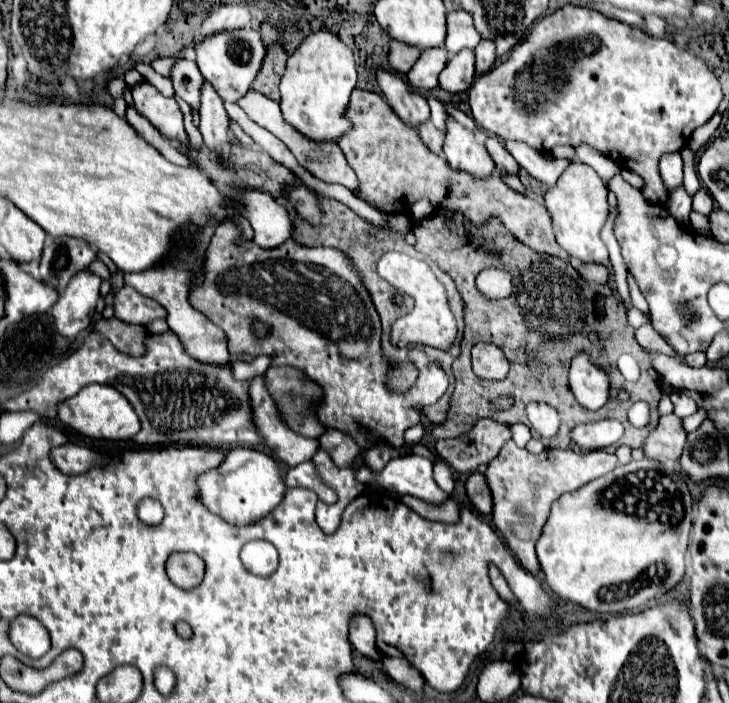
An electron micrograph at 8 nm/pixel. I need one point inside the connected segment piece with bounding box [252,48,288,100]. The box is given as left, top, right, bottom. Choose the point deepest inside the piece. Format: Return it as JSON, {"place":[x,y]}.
{"place":[268,78]}

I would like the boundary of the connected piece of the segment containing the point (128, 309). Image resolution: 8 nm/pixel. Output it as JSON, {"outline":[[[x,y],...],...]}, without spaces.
{"outline":[[[124,286],[114,294],[114,318],[128,324],[148,326],[156,318],[166,318],[166,308],[156,300]]]}

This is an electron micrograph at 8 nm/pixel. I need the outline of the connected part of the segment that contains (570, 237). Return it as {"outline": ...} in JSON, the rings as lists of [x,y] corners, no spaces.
{"outline":[[[572,162],[558,178],[556,186],[552,186],[546,192],[546,208],[552,216],[556,240],[570,256],[584,262],[608,264],[608,250],[600,240],[600,230],[610,214],[606,196],[608,196],[608,188],[602,184],[600,176],[594,172],[594,168],[582,162]]]}

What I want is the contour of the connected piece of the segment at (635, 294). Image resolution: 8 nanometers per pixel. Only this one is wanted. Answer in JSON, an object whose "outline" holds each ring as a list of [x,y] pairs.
{"outline":[[[628,274],[628,284],[630,284],[630,294],[632,294],[632,306],[636,306],[638,310],[642,310],[646,316],[650,316],[648,304],[646,304],[646,300],[644,300],[642,292],[638,290],[638,286],[636,286],[636,282],[632,280],[632,276],[630,276],[630,274]]]}

